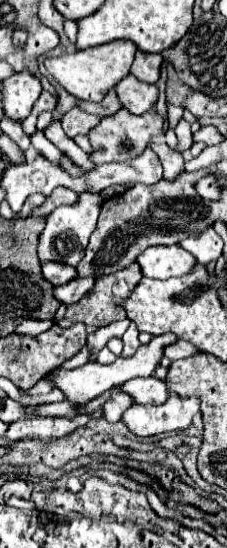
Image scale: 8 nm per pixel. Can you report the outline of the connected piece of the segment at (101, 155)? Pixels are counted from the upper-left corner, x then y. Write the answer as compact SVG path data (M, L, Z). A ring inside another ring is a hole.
M120 109L118 113L104 117L92 131L90 131L90 143L92 143L92 153L90 159L98 167L102 163L120 163L120 161L130 161L142 155L142 151L152 143L152 139L160 137L164 131L164 119L158 111L148 111L144 115L134 115L128 109Z

